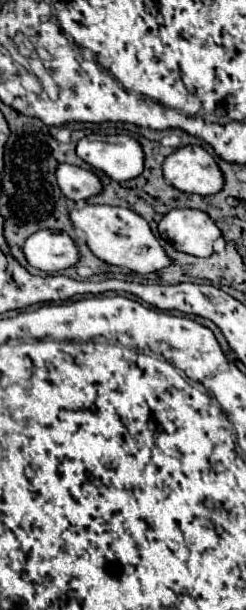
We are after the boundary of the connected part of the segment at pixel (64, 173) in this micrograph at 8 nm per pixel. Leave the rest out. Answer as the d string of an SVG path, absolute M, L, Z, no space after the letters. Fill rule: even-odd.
M62 163L56 167L56 181L60 191L76 203L86 201L88 197L100 193L102 189L100 179L92 171L86 171L70 163Z

